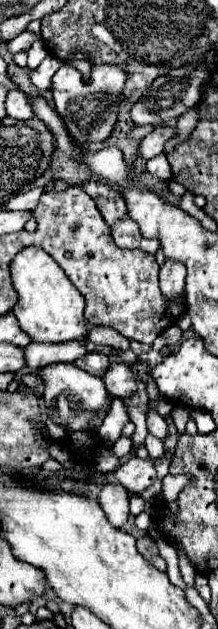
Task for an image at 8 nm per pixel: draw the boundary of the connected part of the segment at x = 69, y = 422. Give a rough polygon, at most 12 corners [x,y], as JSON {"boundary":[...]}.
{"boundary":[[74,364],[36,370],[48,418],[68,430],[104,406],[102,378]]}

